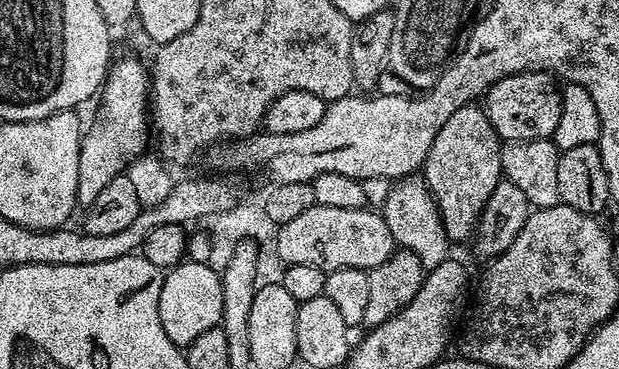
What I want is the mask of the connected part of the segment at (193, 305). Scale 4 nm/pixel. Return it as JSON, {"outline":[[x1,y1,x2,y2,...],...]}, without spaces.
{"outline":[[190,259,174,265,164,274,159,291,159,319,163,323,163,331,167,331,167,339,184,347,199,339,203,331,220,326,223,315,221,276,206,263]]}

